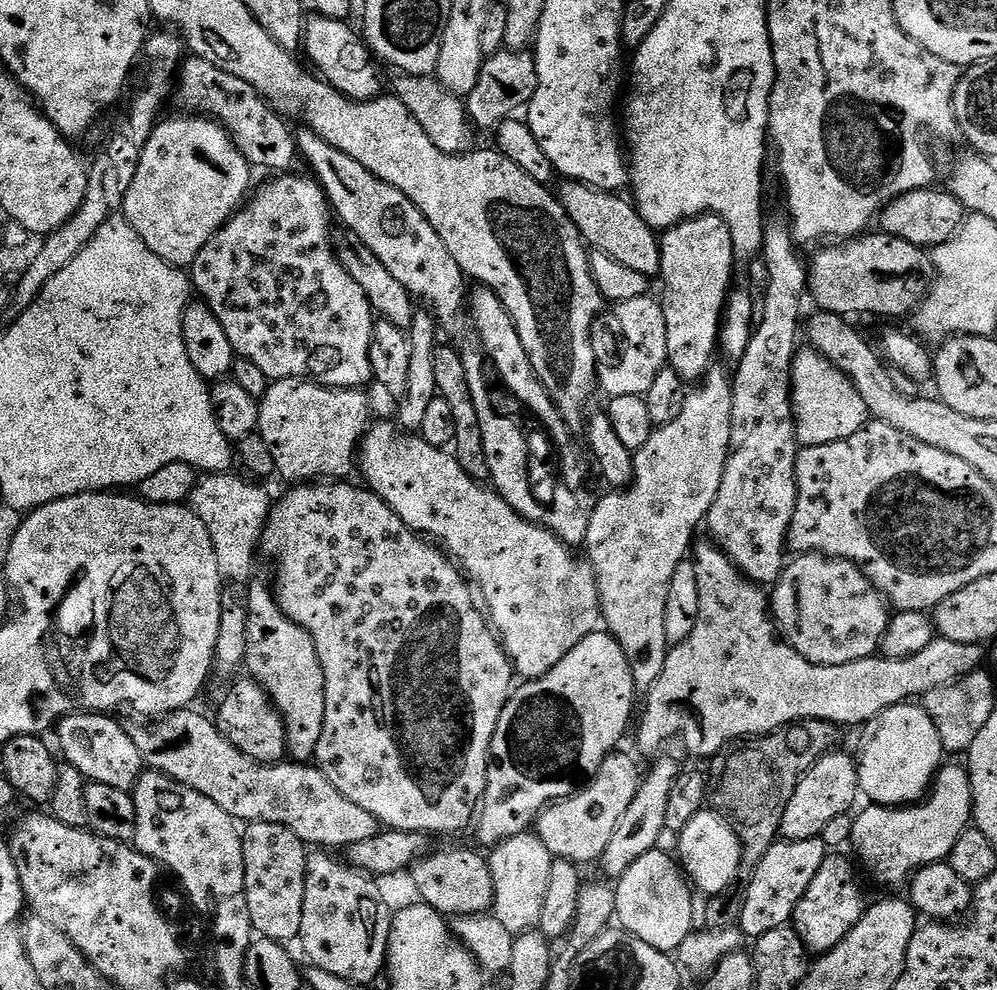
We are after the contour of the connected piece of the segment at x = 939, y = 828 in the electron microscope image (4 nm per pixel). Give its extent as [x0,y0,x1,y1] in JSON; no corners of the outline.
[850,762,973,884]

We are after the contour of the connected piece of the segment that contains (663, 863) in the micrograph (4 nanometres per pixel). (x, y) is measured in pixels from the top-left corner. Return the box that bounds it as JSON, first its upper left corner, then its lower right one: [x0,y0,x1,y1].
[615,850,694,954]

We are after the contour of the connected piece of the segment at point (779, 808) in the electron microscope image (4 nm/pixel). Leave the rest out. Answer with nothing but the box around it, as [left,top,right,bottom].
[710,720,840,874]

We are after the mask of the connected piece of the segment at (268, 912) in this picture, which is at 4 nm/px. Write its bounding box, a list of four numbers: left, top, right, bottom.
[243,822,309,941]

